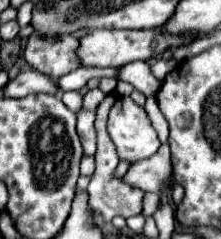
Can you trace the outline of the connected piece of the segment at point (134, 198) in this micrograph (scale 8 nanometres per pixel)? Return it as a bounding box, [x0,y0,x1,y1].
[88,95,144,221]

